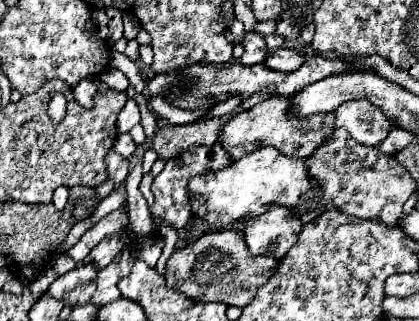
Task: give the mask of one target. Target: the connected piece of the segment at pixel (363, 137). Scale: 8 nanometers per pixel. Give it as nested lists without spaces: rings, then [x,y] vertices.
[[[346,101],[332,113],[336,117],[336,127],[344,127],[350,137],[362,145],[380,145],[390,129],[396,127],[370,101]]]

